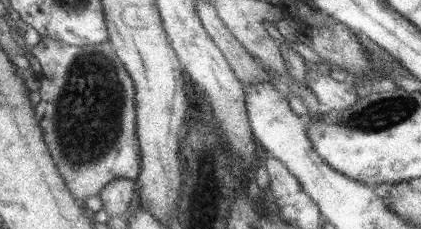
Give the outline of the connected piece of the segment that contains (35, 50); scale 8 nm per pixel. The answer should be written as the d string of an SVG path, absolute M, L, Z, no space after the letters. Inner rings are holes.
M42 36L37 45L31 46L28 50L40 61L41 71L38 74L40 82L41 99L35 106L35 120L44 131L44 143L54 159L55 166L65 181L66 187L71 191L76 201L83 202L87 197L98 195L103 187L112 183L115 179L131 179L135 180L141 170L141 161L139 156L138 138L136 137L136 110L135 110L135 85L130 74L126 71L124 64L121 62L113 45L110 42L100 43L96 45L83 45L76 47L66 43L58 42L50 37Z

